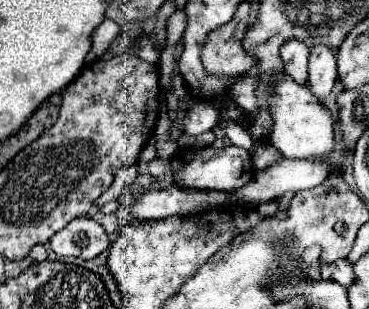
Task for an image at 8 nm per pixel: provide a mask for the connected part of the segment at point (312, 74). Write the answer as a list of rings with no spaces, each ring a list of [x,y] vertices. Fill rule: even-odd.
[[[316,45],[310,53],[308,87],[320,103],[330,95],[330,91],[336,83],[336,77],[338,77],[336,53],[324,45]]]

